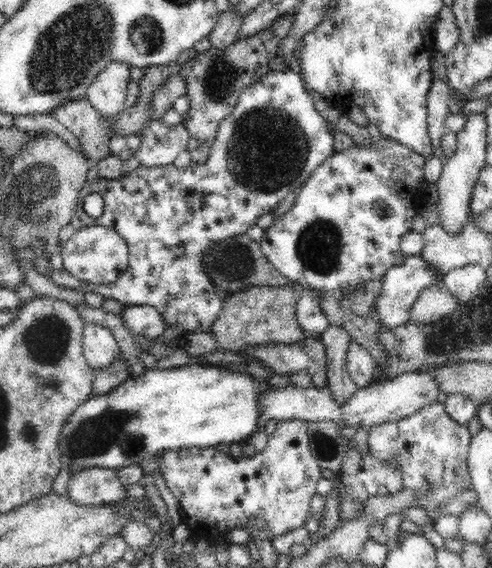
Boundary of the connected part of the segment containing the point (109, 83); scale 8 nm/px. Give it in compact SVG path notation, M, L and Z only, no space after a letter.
M111 61L87 87L84 96L101 115L111 118L123 110L131 67L129 63Z

